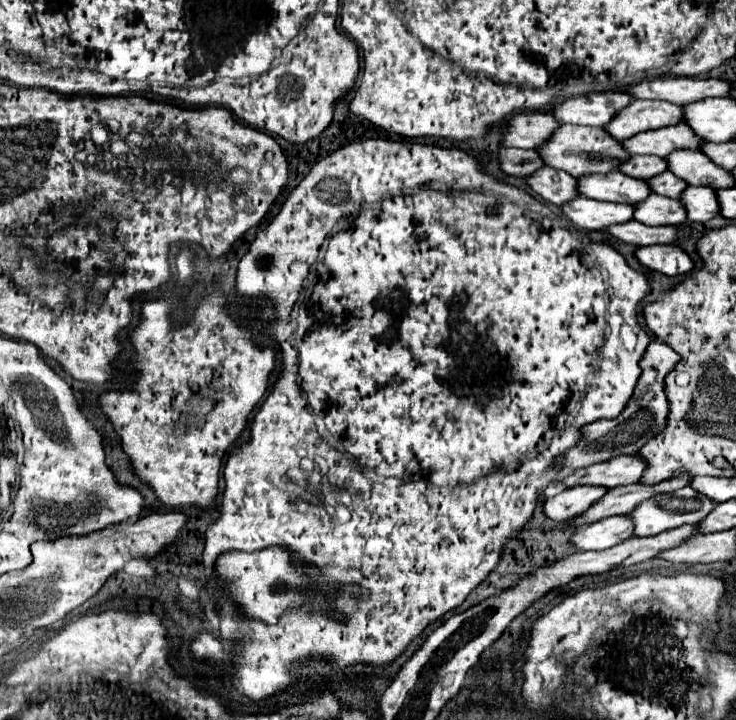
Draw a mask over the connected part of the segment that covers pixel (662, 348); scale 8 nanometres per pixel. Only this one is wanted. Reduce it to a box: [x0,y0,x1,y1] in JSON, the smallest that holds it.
[557,339,679,469]

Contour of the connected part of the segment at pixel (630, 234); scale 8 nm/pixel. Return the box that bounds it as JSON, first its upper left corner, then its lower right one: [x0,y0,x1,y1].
[607,221,679,247]

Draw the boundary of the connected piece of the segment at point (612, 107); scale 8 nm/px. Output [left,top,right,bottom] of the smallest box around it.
[553,91,635,127]

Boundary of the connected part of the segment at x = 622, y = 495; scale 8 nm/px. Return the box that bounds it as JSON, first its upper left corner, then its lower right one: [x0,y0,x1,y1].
[575,477,693,527]

